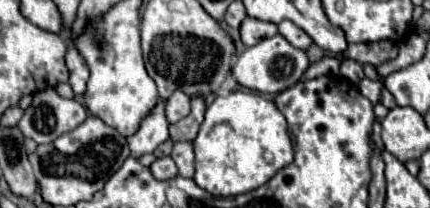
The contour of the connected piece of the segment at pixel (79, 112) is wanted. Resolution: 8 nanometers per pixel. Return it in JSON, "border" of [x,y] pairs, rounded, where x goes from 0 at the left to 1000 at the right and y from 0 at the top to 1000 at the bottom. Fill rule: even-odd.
{"border":[[[100,428],[77,457],[77,495],[58,524],[44,620],[81,688],[109,688],[160,639],[202,572],[202,534],[174,476],[147,476],[128,428]]]}

